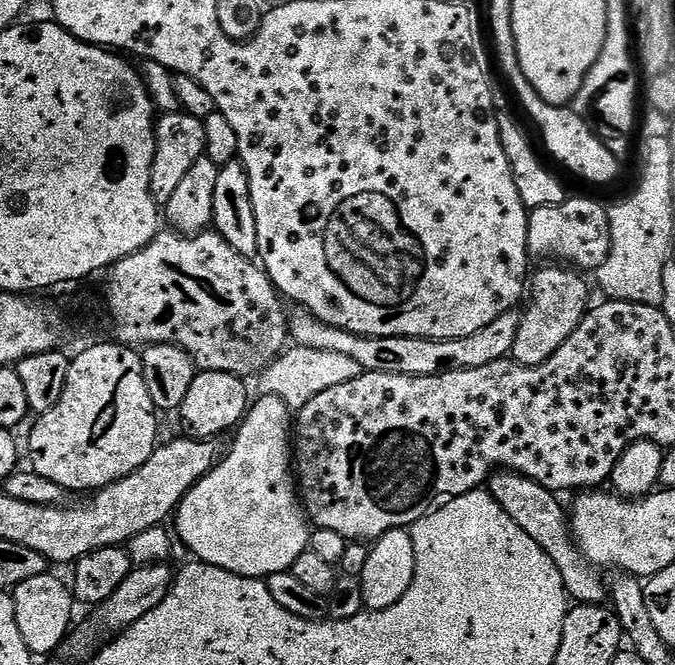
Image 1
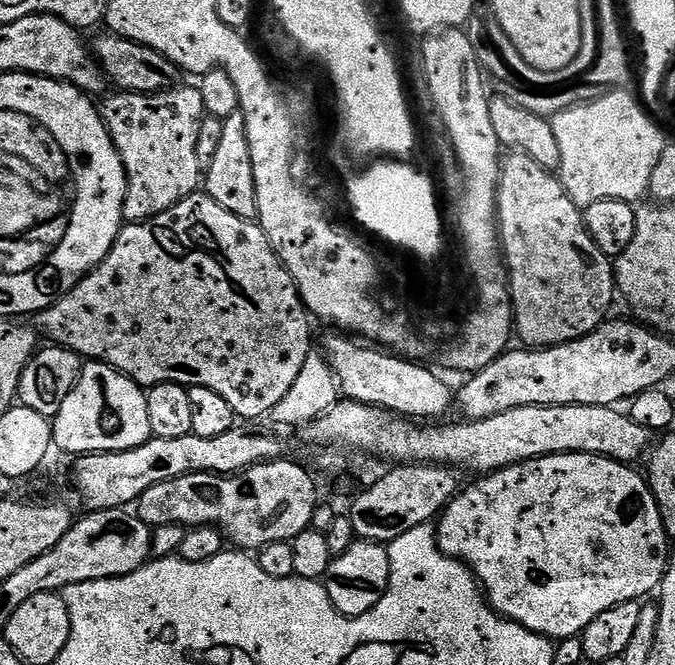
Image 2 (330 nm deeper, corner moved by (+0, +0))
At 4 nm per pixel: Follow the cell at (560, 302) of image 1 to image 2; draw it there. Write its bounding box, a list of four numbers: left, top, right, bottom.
[496,152,617,349]

